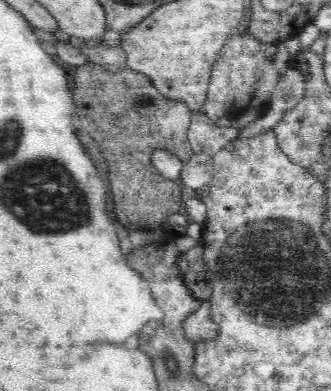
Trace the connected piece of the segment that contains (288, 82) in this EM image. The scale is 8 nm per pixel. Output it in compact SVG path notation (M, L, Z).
M295 68L287 69L272 92L268 110L254 123L242 128L236 139L245 140L272 129L286 115L286 112L289 112L304 97L305 85L301 71Z

